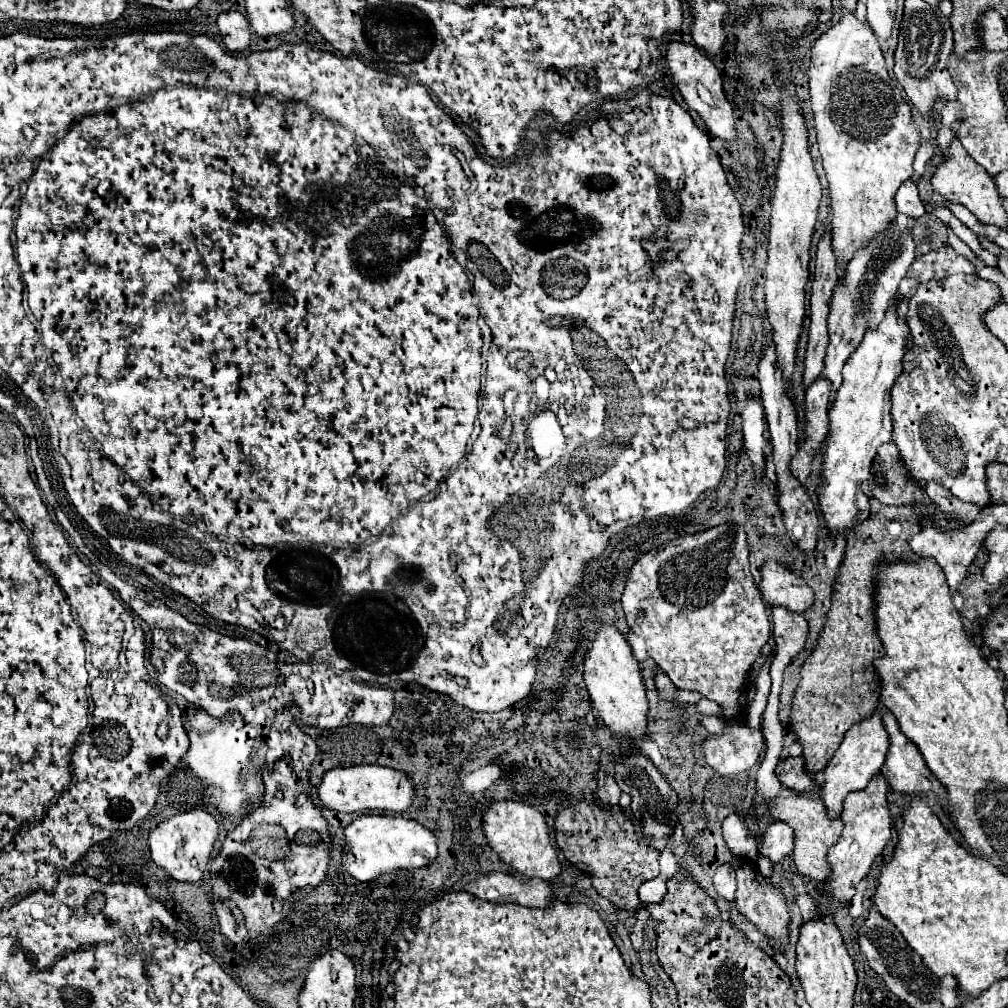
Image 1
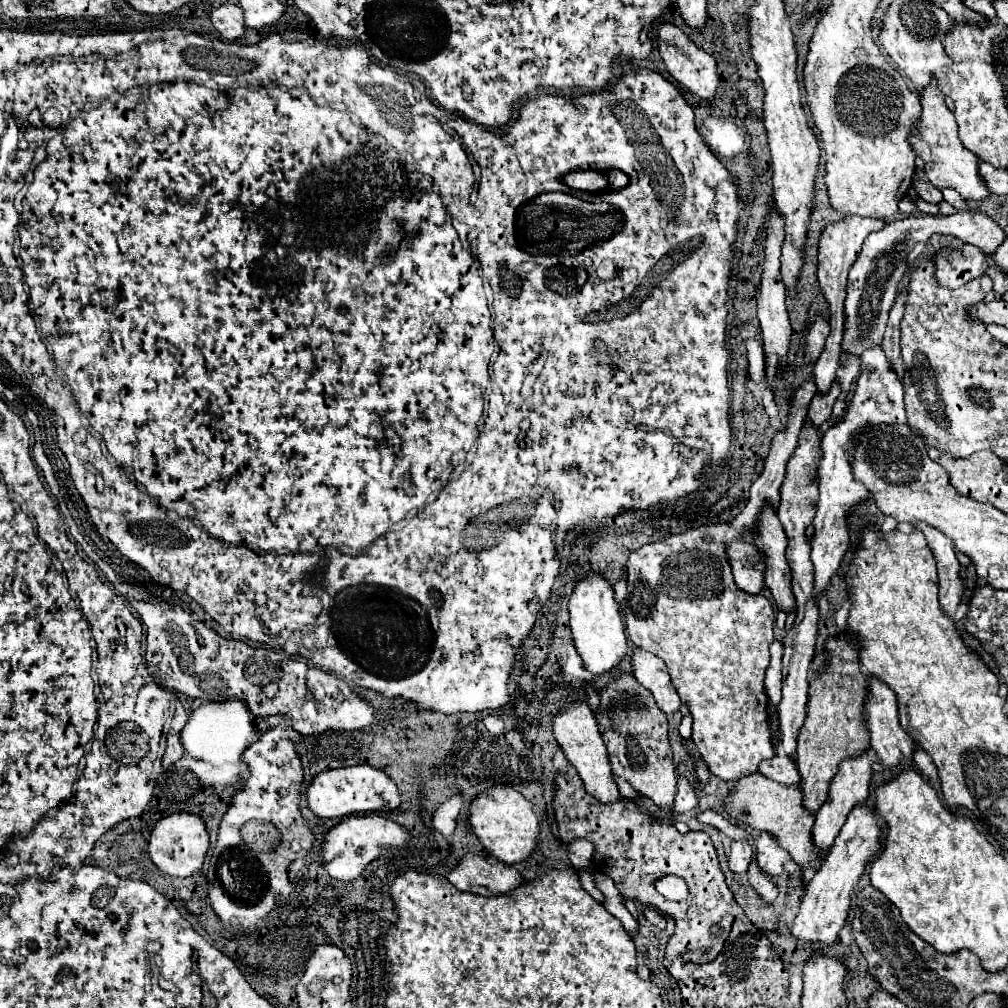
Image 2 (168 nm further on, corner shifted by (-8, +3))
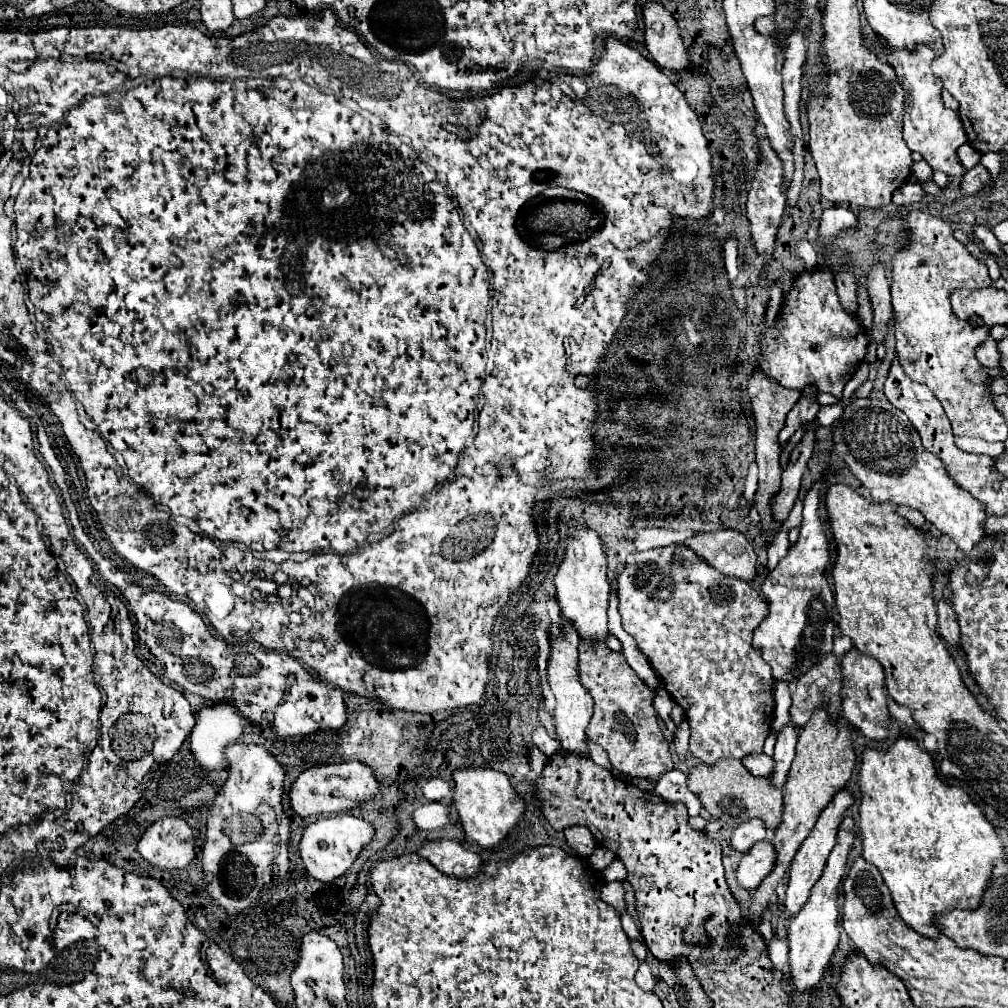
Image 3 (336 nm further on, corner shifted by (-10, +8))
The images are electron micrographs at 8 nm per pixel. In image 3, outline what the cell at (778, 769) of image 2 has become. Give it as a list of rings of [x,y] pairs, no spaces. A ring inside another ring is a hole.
[[[758,753],[758,755],[746,755],[746,759],[742,759],[742,765],[756,777],[768,777],[772,773],[774,761],[772,757]]]

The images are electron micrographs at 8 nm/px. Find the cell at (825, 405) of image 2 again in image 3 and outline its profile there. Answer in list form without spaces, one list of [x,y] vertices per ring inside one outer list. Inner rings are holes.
[[[810,421],[806,427],[808,427],[808,433],[790,453],[790,461],[788,461],[786,469],[782,471],[780,491],[774,495],[774,501],[770,503],[770,515],[776,523],[784,523],[788,513],[792,511],[792,507],[796,503],[796,497],[798,497],[798,491],[800,491],[800,477],[802,477],[802,473],[806,469],[806,463],[810,459],[810,453],[812,453],[816,425]]]

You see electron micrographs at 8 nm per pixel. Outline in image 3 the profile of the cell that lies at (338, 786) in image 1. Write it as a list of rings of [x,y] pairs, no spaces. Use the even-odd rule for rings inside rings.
[[[358,761],[350,763],[334,763],[334,765],[320,765],[310,767],[298,775],[298,779],[292,783],[288,791],[290,807],[292,811],[302,817],[318,817],[318,815],[330,815],[340,811],[354,809],[354,803],[364,803],[372,799],[376,793],[380,793],[380,785],[374,777],[374,771]]]

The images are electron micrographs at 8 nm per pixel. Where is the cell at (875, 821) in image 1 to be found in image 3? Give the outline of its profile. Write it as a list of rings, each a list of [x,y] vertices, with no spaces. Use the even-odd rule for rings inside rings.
[[[846,815],[838,827],[836,845],[828,857],[822,877],[812,887],[808,903],[802,907],[798,917],[794,917],[790,923],[790,933],[788,933],[790,983],[796,987],[798,995],[810,993],[816,987],[816,983],[822,977],[822,971],[826,969],[826,965],[830,961],[830,955],[834,953],[834,949],[838,945],[838,917],[840,917],[840,913],[838,913],[836,901],[838,901],[838,887],[840,887],[842,877],[848,869],[848,851],[850,851],[852,843],[854,843],[854,819],[850,815]]]

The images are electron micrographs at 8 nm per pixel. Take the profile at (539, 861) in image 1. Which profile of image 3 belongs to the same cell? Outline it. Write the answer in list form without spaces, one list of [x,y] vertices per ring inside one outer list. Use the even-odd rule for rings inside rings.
[[[462,767],[452,773],[454,781],[454,807],[458,811],[462,829],[466,837],[474,839],[480,847],[498,845],[512,827],[524,815],[524,801],[512,789],[508,777],[502,771],[486,769],[486,767]]]

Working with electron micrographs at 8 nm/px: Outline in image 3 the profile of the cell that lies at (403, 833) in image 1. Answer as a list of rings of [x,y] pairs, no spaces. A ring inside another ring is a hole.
[[[348,813],[322,817],[322,819],[308,823],[306,829],[302,831],[302,839],[300,839],[300,857],[304,861],[308,875],[312,875],[314,879],[318,879],[322,883],[334,881],[356,861],[356,855],[360,853],[360,849],[366,843],[370,843],[372,835],[374,835],[374,829],[368,821],[348,815]]]

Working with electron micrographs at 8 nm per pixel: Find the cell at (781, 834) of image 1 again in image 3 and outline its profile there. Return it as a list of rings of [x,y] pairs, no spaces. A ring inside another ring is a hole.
[[[768,839],[758,841],[738,863],[736,879],[744,889],[756,889],[758,883],[770,873],[770,867],[776,863],[776,851]]]

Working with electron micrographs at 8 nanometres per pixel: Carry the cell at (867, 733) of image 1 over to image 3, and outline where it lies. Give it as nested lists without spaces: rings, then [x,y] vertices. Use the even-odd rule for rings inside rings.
[[[842,789],[836,793],[836,797],[826,805],[826,809],[820,813],[812,833],[808,835],[808,839],[802,843],[802,847],[798,849],[798,853],[794,855],[792,859],[792,865],[790,865],[790,885],[786,887],[786,897],[784,897],[784,909],[790,917],[796,917],[798,911],[802,909],[802,905],[808,901],[808,895],[810,895],[810,889],[814,887],[814,883],[820,879],[822,871],[824,871],[824,865],[826,865],[826,859],[832,851],[832,847],[836,845],[836,831],[838,831],[838,825],[844,817],[844,811],[852,805],[852,795]]]

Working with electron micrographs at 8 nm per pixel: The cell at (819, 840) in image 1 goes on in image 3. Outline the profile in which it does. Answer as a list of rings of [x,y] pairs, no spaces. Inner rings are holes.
[[[718,759],[718,763],[698,763],[690,769],[688,789],[700,799],[702,807],[714,817],[730,825],[740,825],[746,819],[760,817],[768,829],[776,829],[782,821],[782,789],[776,789],[764,777],[754,777],[738,759]]]

